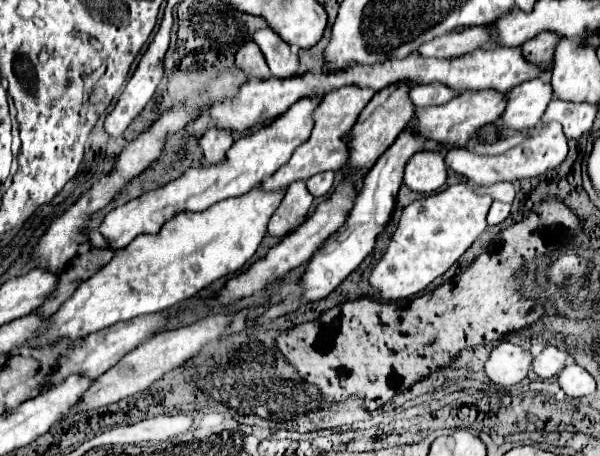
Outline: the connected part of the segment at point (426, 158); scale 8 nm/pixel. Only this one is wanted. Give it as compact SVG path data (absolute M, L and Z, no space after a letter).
M418 151L404 167L404 185L430 195L446 181L446 163L440 151Z

